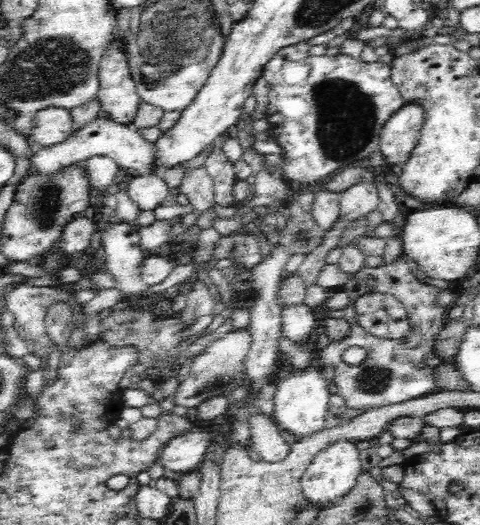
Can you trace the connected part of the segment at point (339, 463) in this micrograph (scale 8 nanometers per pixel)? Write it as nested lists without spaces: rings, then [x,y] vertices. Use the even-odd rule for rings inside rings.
[[[341,438],[341,440],[327,442],[327,446],[323,446],[319,452],[313,454],[313,458],[309,460],[300,480],[303,494],[310,500],[309,503],[319,503],[326,507],[329,502],[343,496],[347,490],[351,490],[355,486],[357,475],[363,472],[359,451],[357,440]]]

